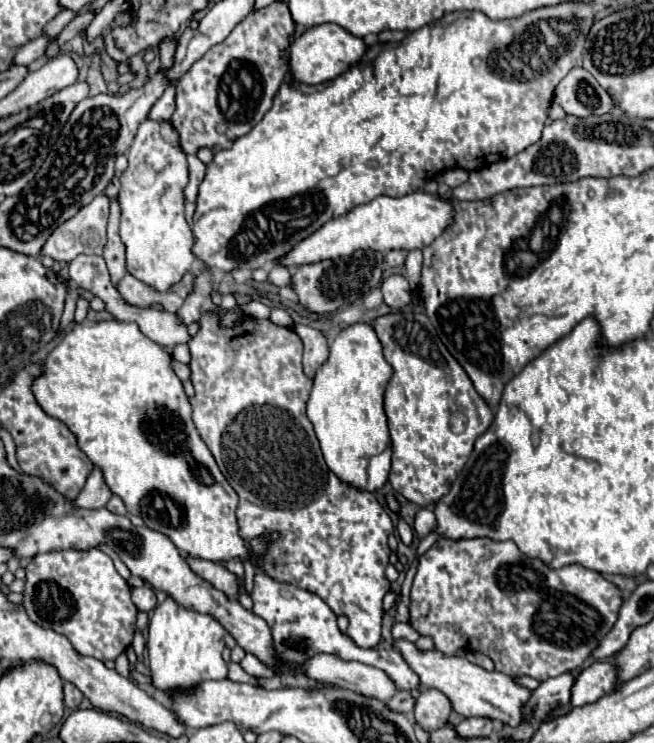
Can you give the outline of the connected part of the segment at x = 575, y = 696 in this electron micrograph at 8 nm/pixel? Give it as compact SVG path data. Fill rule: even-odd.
M593 662L583 668L571 688L571 706L585 706L587 702L599 700L619 686L617 670L611 662Z

